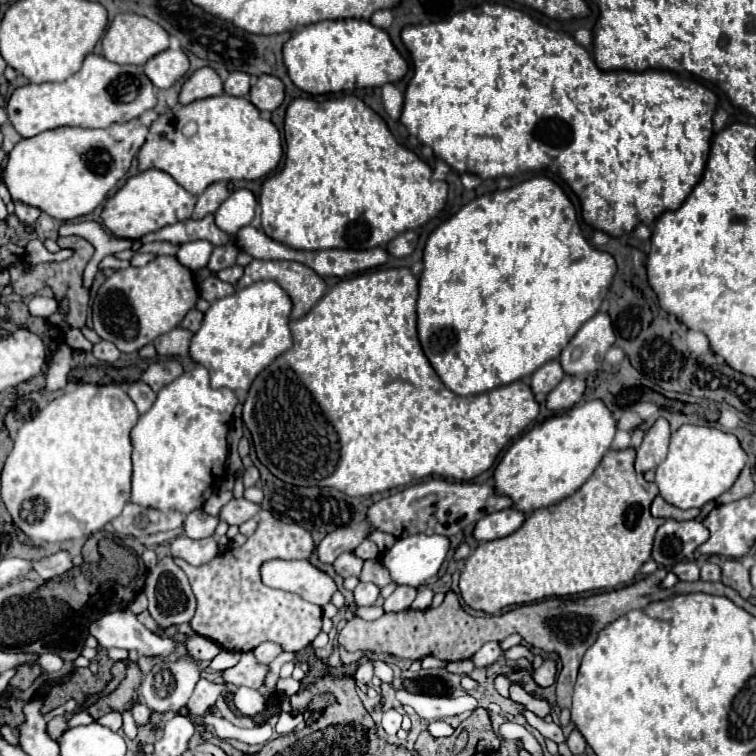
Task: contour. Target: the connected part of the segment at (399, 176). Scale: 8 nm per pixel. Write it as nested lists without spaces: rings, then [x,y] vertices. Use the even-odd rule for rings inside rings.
[[[356,95],[334,99],[294,99],[284,117],[286,159],[280,173],[262,181],[262,231],[292,249],[372,249],[396,235],[418,229],[434,219],[448,197],[446,181],[436,181],[432,169],[410,149],[400,145],[386,121]]]

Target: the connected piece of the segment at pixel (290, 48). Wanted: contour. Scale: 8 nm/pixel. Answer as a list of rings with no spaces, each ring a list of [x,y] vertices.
[[[336,19],[336,21],[320,21],[308,25],[286,41],[282,53],[290,79],[294,81],[296,87],[300,87],[310,95],[351,93],[358,87],[382,87],[384,83],[400,81],[408,71],[408,63],[392,45],[390,35],[384,29],[374,27],[370,21],[362,21],[362,19]]]

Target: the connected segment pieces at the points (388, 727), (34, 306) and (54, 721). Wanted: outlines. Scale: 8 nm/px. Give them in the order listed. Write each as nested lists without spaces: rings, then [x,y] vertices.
[[[390,709],[382,715],[382,727],[388,735],[396,735],[396,731],[400,729],[400,723],[402,723],[402,715],[396,709]]]
[[[34,295],[28,303],[28,309],[32,315],[42,315],[42,317],[50,317],[52,311],[56,311],[58,303],[54,297],[42,297],[42,295]]]
[[[52,717],[48,721],[48,727],[46,727],[46,731],[52,739],[58,739],[64,729],[66,729],[66,717]]]

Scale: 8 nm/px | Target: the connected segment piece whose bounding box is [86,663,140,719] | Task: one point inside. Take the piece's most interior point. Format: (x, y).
(121, 698)

